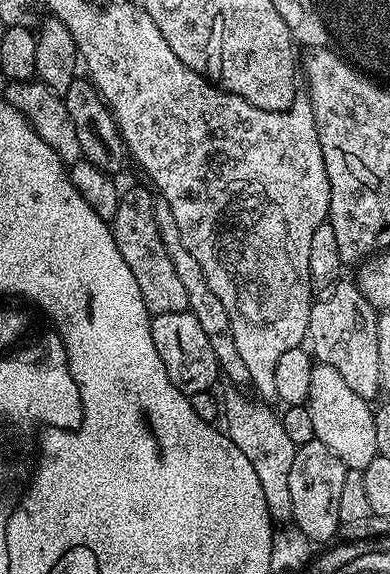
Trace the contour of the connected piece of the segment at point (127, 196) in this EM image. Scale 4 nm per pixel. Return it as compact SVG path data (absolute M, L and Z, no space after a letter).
M137 185L121 193L119 211L115 211L115 219L111 222L115 247L119 247L123 263L131 267L131 275L135 275L135 283L139 283L139 295L143 295L143 303L150 314L183 311L189 307L187 294L179 274L171 264L171 255L167 255L167 247L163 247L163 239L155 223L154 194L146 189Z

